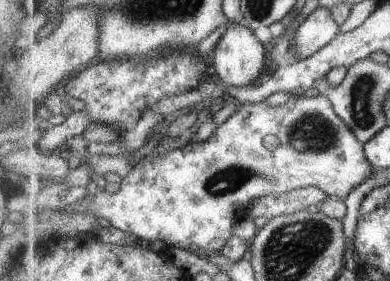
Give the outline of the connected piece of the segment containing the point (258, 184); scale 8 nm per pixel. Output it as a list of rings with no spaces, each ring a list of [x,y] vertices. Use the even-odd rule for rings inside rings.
[[[302,93],[301,95],[294,95],[292,99],[288,100],[286,105],[276,105],[276,107],[270,107],[264,102],[250,103],[248,101],[241,103],[239,108],[235,110],[221,125],[219,125],[214,131],[214,135],[202,143],[187,143],[180,149],[174,149],[168,151],[168,153],[160,153],[160,151],[150,151],[147,155],[143,156],[136,165],[134,165],[130,171],[122,178],[120,182],[120,189],[115,193],[106,193],[106,191],[100,191],[92,205],[85,204],[86,213],[90,215],[96,215],[96,217],[103,217],[110,221],[112,226],[116,229],[132,233],[140,240],[145,239],[148,241],[160,240],[167,244],[167,248],[184,248],[188,251],[201,255],[216,255],[224,249],[226,241],[234,235],[231,233],[230,227],[234,227],[234,222],[238,218],[244,216],[246,211],[250,210],[252,203],[256,199],[263,198],[266,195],[282,195],[283,193],[306,189],[307,187],[317,187],[322,189],[324,193],[328,195],[345,200],[350,191],[366,181],[366,179],[372,177],[372,171],[374,166],[368,161],[365,153],[365,144],[356,137],[355,132],[348,127],[347,123],[344,123],[343,119],[340,119],[338,113],[336,113],[335,107],[332,105],[331,99],[328,99],[326,95],[311,95],[308,93]]]

